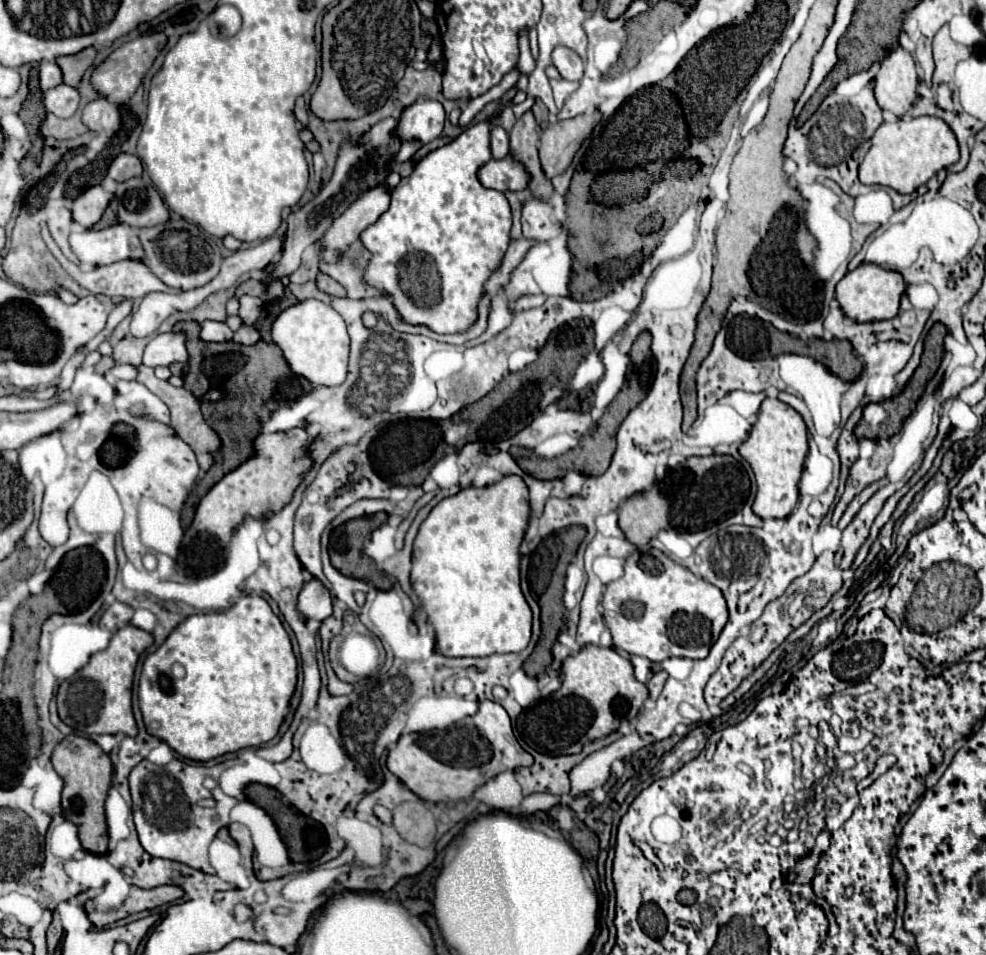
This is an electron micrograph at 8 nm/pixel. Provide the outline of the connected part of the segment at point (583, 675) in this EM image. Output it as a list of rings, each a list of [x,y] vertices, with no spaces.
[[[584,645],[562,663],[562,687],[528,707],[518,729],[522,741],[542,755],[572,755],[582,751],[584,737],[606,737],[616,731],[624,719],[634,719],[646,699],[648,687],[636,681],[632,663],[626,657],[614,649]]]

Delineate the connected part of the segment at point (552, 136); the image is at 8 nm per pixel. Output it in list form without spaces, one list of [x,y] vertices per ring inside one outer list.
[[[600,111],[576,115],[572,119],[548,125],[540,135],[540,163],[546,177],[566,171],[582,141],[592,133],[594,125],[602,119]]]

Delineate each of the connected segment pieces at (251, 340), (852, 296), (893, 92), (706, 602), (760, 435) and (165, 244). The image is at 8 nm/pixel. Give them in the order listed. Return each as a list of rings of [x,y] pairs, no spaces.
[[[242,325],[236,333],[234,333],[234,341],[242,343],[242,345],[254,345],[256,341],[260,341],[260,333],[258,329],[250,327],[250,325]]]
[[[862,263],[840,279],[840,283],[836,285],[836,301],[840,303],[844,315],[848,315],[852,321],[858,323],[884,321],[898,315],[900,297],[904,295],[904,291],[906,291],[906,283],[900,273],[884,271],[874,263]]]
[[[896,47],[880,63],[874,77],[874,93],[880,109],[892,111],[896,117],[904,117],[916,99],[918,71],[910,53]]]
[[[636,549],[626,559],[624,575],[606,585],[602,607],[604,607],[604,621],[612,631],[616,649],[622,649],[630,655],[646,657],[654,663],[660,663],[666,657],[704,659],[728,621],[728,609],[722,591],[712,583],[704,581],[702,577],[690,573],[686,567],[674,563],[658,549]]]
[[[766,397],[758,411],[758,421],[748,433],[748,439],[740,445],[740,455],[750,463],[758,493],[752,505],[754,513],[762,519],[782,519],[788,517],[798,503],[798,481],[804,469],[804,459],[808,453],[808,433],[802,417],[790,409],[790,405]]]
[[[184,219],[166,221],[166,225],[138,229],[138,237],[144,247],[144,263],[168,287],[182,291],[196,289],[210,283],[220,271],[222,265],[220,247],[214,243],[212,235],[208,235],[194,223],[188,223]]]

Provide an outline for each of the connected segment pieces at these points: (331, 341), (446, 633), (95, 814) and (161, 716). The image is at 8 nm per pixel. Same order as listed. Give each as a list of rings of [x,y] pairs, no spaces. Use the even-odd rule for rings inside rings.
[[[308,299],[308,301],[300,301],[288,307],[274,321],[272,339],[282,349],[288,361],[288,367],[296,375],[308,379],[312,385],[334,387],[334,385],[344,383],[350,339],[346,333],[344,319],[330,305],[316,299]]]
[[[516,475],[510,477],[502,477],[498,483],[490,485],[490,487],[468,487],[464,491],[460,491],[454,497],[446,497],[442,499],[432,511],[430,517],[426,517],[426,521],[420,525],[420,531],[414,539],[414,551],[412,551],[412,573],[410,573],[410,583],[412,583],[412,591],[418,595],[422,609],[428,615],[430,625],[434,627],[436,633],[436,649],[444,655],[444,657],[488,657],[494,653],[516,653],[526,649],[528,641],[530,641],[530,627],[532,627],[532,611],[520,591],[520,543],[524,539],[524,531],[528,527],[528,515],[530,515],[530,505],[528,505],[528,489],[524,485],[524,481]]]
[[[68,735],[52,753],[52,765],[64,781],[62,789],[62,813],[68,821],[78,827],[78,837],[82,837],[82,847],[90,853],[108,853],[108,833],[104,817],[104,801],[112,781],[110,757],[90,739],[80,735]]]
[[[244,595],[240,597],[230,609],[218,613],[218,611],[212,611],[212,613],[198,613],[198,615],[190,615],[186,617],[170,635],[168,639],[152,653],[146,657],[144,661],[144,669],[142,669],[142,677],[140,677],[140,689],[138,689],[138,699],[140,699],[140,711],[144,715],[144,723],[146,723],[146,729],[150,735],[156,735],[158,739],[166,741],[178,755],[186,757],[186,759],[192,759],[192,761],[208,761],[208,759],[214,759],[214,757],[220,757],[224,753],[232,753],[232,751],[238,751],[238,749],[244,749],[244,747],[260,747],[262,743],[270,741],[276,737],[286,713],[288,713],[288,703],[290,703],[290,697],[296,689],[296,679],[298,679],[298,663],[296,663],[296,657],[292,653],[292,643],[290,643],[290,637],[288,633],[284,631],[278,615],[274,615],[274,611],[270,609],[268,601],[260,595]],[[174,663],[180,663],[184,667],[184,677],[182,679],[176,679],[172,675],[172,665]]]

